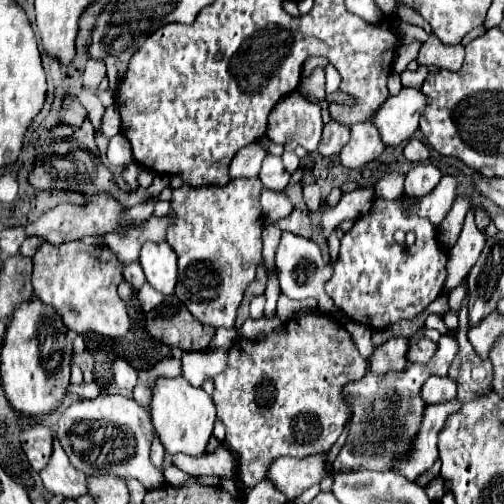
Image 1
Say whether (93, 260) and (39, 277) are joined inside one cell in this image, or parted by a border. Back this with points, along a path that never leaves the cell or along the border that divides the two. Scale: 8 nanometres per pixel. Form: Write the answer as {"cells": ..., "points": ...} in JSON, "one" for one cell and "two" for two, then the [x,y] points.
{"cells":"one","points":[[67,269]]}

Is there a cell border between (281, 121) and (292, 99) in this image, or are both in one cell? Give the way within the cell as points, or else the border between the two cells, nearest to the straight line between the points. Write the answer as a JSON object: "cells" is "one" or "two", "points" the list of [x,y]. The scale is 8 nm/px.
{"cells":"one","points":[[282,110]]}

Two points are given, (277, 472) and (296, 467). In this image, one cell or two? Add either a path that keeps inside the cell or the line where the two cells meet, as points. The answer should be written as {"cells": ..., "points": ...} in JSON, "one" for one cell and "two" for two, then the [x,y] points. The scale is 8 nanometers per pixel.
{"cells":"one","points":[[286,470]]}

